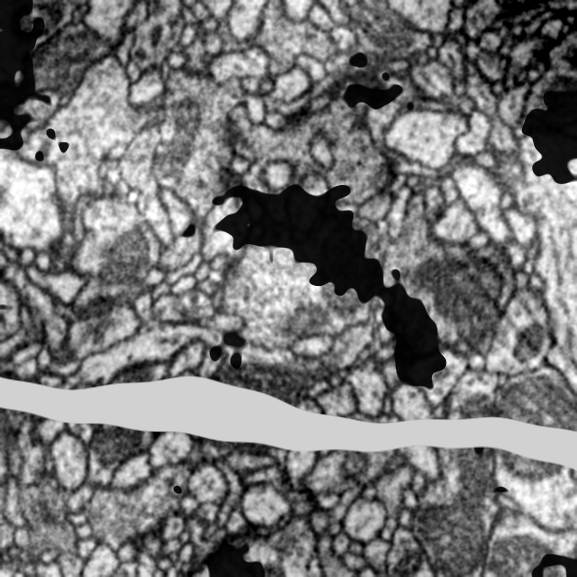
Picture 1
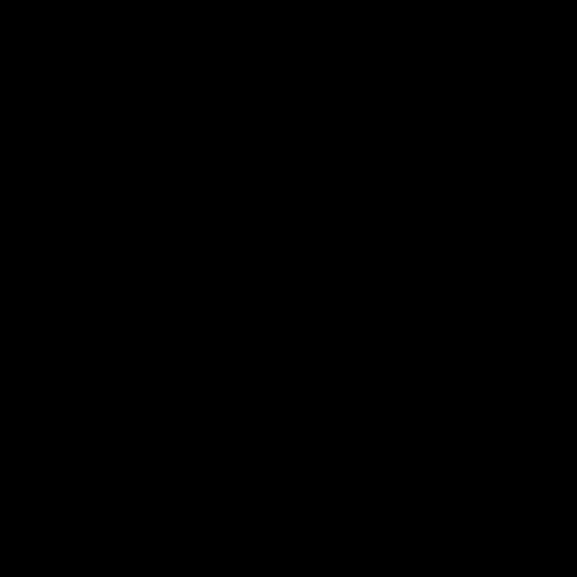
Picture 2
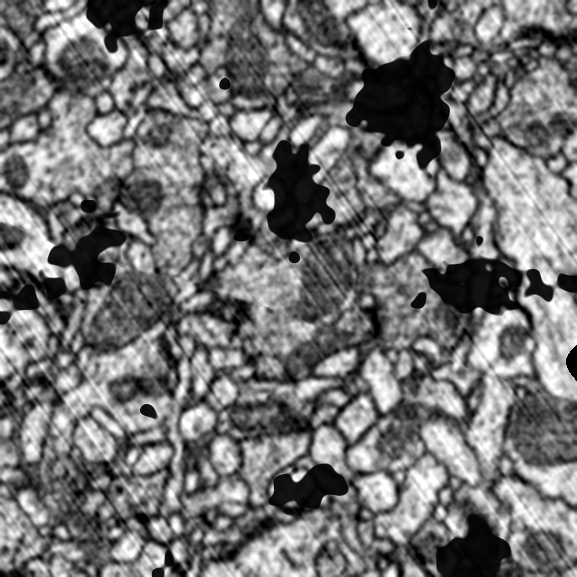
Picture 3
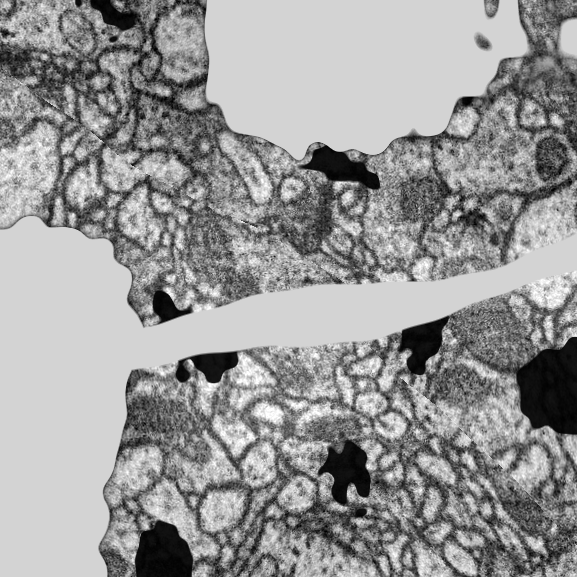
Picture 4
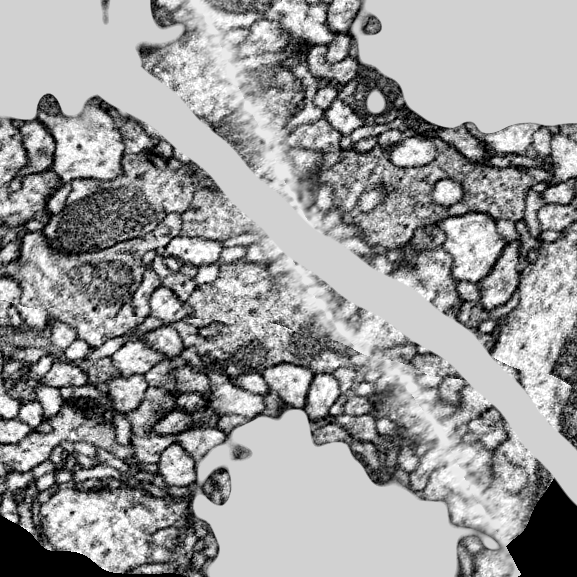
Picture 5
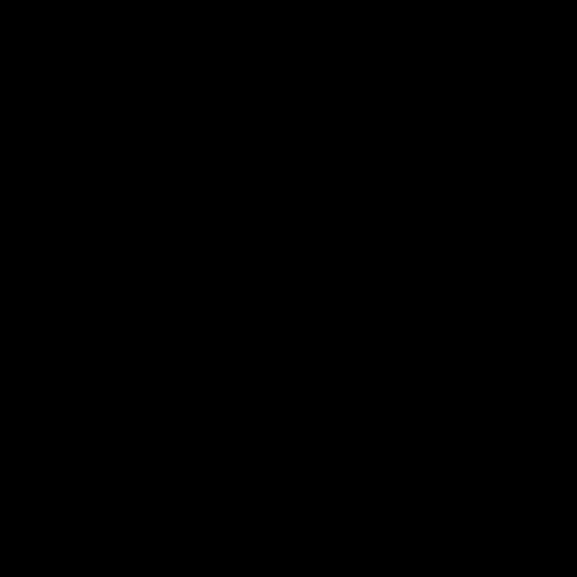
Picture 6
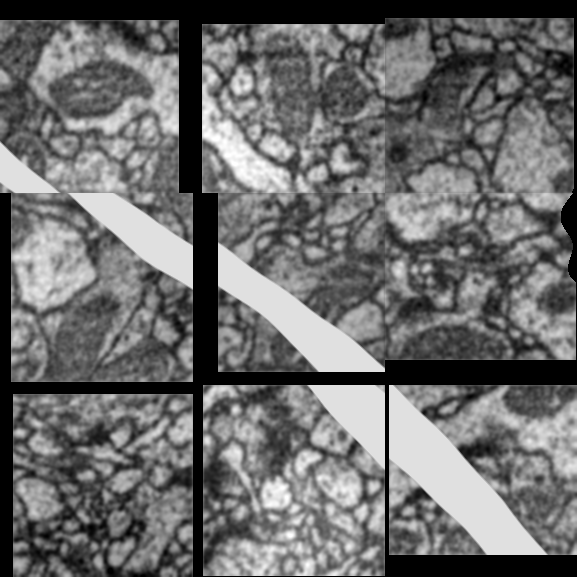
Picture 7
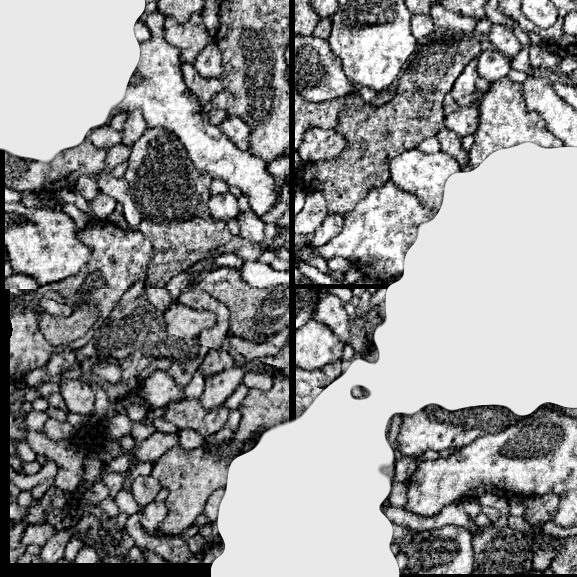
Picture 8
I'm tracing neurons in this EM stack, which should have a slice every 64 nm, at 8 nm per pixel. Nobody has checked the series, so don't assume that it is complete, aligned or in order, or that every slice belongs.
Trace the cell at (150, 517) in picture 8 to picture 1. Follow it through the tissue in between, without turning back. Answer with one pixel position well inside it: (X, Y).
(104, 561)

